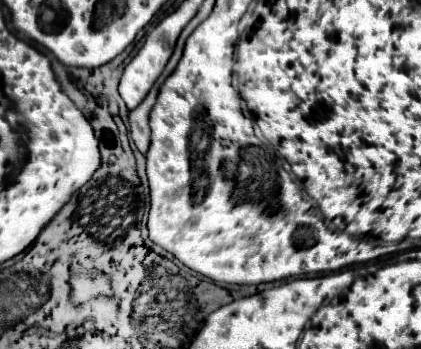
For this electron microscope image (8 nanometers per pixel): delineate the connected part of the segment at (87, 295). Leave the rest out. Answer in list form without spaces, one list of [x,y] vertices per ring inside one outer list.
[[[104,273],[72,277],[72,301],[84,303],[96,295],[110,295],[110,283]]]

